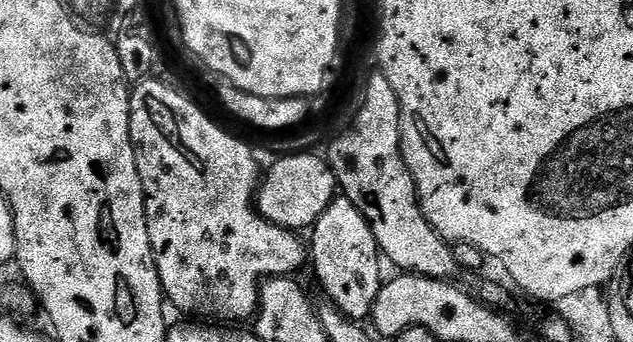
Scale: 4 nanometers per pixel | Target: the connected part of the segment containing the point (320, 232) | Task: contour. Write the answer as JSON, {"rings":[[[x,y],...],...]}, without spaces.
{"rings":[[[337,195],[312,226],[310,236],[310,269],[312,265],[325,295],[328,296],[325,298],[351,321],[363,322],[371,318],[382,284],[382,254],[374,239],[374,231],[362,211],[358,211],[358,207],[354,207],[348,197]]]}

